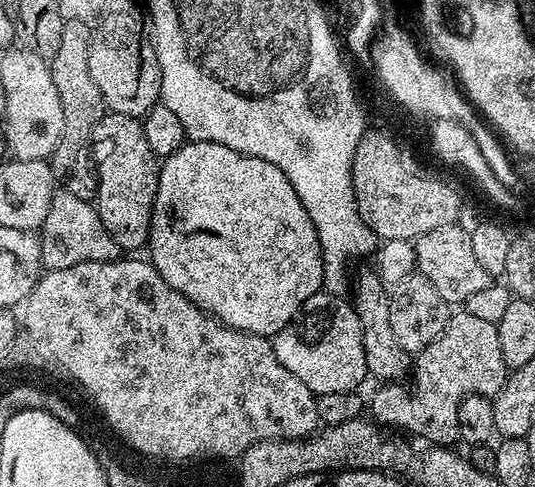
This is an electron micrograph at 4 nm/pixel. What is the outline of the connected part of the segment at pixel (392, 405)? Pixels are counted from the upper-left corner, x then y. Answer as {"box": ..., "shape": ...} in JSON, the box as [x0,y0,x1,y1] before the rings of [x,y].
{"box":[368,309,507,445],"shape":[[[458,309],[451,314],[448,325],[444,325],[444,333],[413,356],[414,387],[405,391],[398,381],[379,386],[382,388],[368,399],[368,411],[387,428],[399,427],[402,431],[430,439],[426,441],[446,445],[451,442],[449,439],[459,438],[458,410],[461,403],[470,395],[498,395],[506,385],[507,374],[497,323],[472,317],[472,313]]]}

